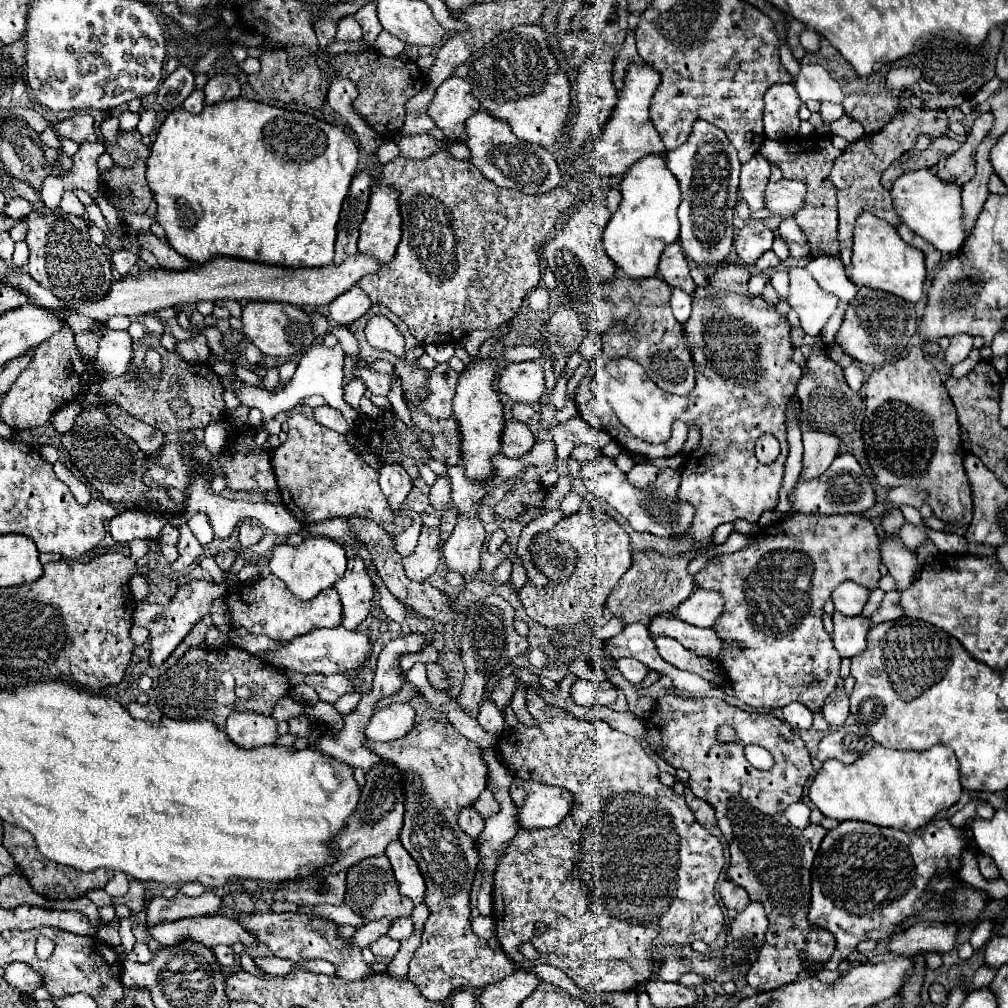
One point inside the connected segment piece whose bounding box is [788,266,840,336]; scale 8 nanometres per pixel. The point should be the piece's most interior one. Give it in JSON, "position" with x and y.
{"position":[814,306]}

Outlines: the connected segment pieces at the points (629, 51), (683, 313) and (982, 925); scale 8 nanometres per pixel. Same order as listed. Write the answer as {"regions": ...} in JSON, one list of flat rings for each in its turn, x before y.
{"regions":[[[628,30,626,40,624,40,622,48,620,48,620,54,618,54,618,58,616,58,614,66,624,68,624,72,626,72,626,68,628,68,628,64,630,64,630,62,644,64,644,60,638,56,638,50,636,50,636,44,634,44,634,30]],[[672,288,670,305,672,307,674,318,676,318,680,324,686,324,688,318,690,318,692,298,690,298,686,292,682,292,682,290,678,290,678,288]],[[984,918,976,924,976,928,970,936,970,944,974,946,974,950,980,950,992,938,992,930,994,930,994,920,992,918]]]}

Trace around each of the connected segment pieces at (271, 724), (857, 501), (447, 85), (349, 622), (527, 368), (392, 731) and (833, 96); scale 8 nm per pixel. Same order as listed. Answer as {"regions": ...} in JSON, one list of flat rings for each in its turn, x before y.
{"regions":[[[254,710,232,712,226,720,226,734,242,748,258,748,274,744,278,738,278,722]],[[838,454,838,458,828,466,828,470,822,476,810,480,804,480,800,476,796,486,788,494,788,502,792,510,800,514,860,514,874,506,874,490,856,458,852,454]],[[448,78,436,90,428,114,438,128,444,130,448,142,464,140,464,122,480,108,480,102,470,92,470,82,462,78]],[[358,556,348,558,348,570,344,578,340,578,334,584,334,588,340,594,340,602,342,602,340,626,348,630,356,630,366,620,374,596,374,586,362,558]],[[512,362,500,370,496,388,514,402,534,404,546,392,544,368,540,362]],[[390,704,372,716,366,728,366,738,372,742,402,738,414,726,414,716,416,712,408,704]],[[800,66,794,88,796,88,798,96,802,98,802,102,828,100,834,104,842,104,842,98,844,98,838,82,834,82,822,66]]]}

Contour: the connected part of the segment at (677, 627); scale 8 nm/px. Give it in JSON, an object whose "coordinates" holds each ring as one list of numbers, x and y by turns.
{"coordinates":[[654,618,648,626,652,636,670,636,676,638,692,654,706,656,714,662,720,662,724,652,724,642,714,628,696,628,688,626,678,618]]}

